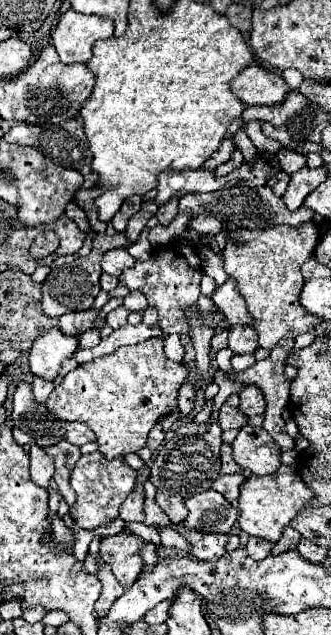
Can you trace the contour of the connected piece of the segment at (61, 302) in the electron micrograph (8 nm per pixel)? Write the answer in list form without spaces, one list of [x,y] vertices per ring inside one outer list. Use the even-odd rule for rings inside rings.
[[[125,232],[121,234],[113,234],[113,236],[101,236],[97,234],[93,238],[93,250],[89,256],[85,258],[75,258],[73,262],[65,264],[65,266],[51,266],[51,272],[49,276],[45,278],[43,282],[43,312],[47,316],[61,316],[65,312],[77,312],[77,310],[87,310],[93,306],[93,300],[95,296],[101,292],[101,286],[99,286],[99,276],[101,276],[101,258],[107,250],[113,250],[113,248],[121,248],[121,246],[127,246],[127,236]]]

